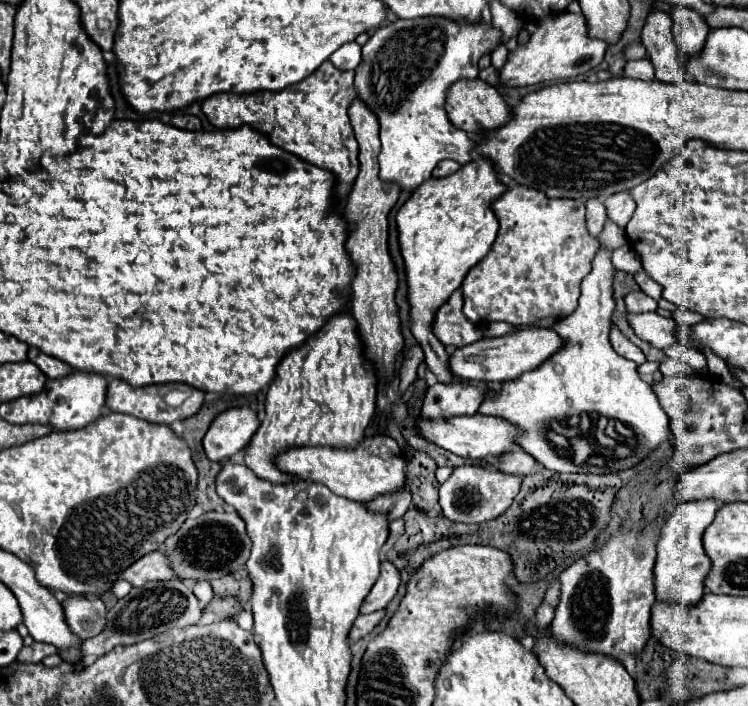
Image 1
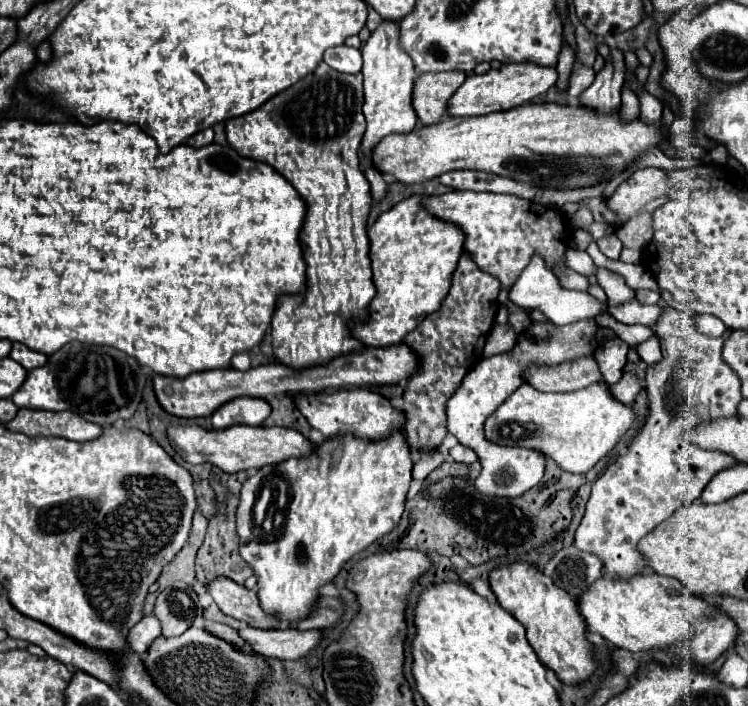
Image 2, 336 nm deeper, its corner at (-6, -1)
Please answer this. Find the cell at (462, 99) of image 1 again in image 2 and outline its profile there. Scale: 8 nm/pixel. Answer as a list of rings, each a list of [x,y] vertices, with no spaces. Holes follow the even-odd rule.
[[[428,72],[414,80],[412,106],[424,124],[436,124],[448,114],[448,102],[466,80],[464,72]]]

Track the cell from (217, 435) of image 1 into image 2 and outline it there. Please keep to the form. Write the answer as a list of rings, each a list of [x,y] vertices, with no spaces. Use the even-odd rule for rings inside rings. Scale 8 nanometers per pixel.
[[[234,398],[220,406],[212,416],[212,428],[224,430],[234,424],[248,424],[248,426],[262,426],[264,420],[270,416],[270,404],[262,398]]]

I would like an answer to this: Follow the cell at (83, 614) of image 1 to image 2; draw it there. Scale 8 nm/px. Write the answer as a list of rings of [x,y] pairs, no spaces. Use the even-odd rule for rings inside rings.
[[[144,616],[142,622],[138,622],[126,636],[126,642],[128,642],[128,648],[132,652],[136,652],[142,656],[146,654],[148,646],[152,644],[154,638],[160,636],[160,622],[156,620],[156,616]]]

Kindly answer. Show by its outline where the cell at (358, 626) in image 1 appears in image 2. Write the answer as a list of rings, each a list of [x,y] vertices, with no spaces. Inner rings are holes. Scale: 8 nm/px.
[[[246,628],[240,636],[250,642],[252,650],[278,660],[298,660],[314,650],[322,638],[324,630],[298,630],[298,628]]]

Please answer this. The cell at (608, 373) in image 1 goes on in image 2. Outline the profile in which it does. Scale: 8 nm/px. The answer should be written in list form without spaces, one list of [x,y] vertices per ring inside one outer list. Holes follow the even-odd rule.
[[[604,380],[574,392],[540,392],[530,384],[522,384],[486,420],[486,438],[500,446],[538,450],[562,470],[584,474],[618,444],[634,426],[636,416],[630,404],[622,404],[610,394]]]

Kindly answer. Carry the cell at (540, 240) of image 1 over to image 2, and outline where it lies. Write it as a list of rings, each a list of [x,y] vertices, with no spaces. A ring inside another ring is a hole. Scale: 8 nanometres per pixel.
[[[452,190],[440,196],[430,196],[424,200],[430,214],[434,214],[440,220],[458,224],[466,234],[464,250],[472,256],[472,260],[478,264],[478,268],[494,278],[500,280],[502,290],[510,290],[514,286],[514,280],[522,274],[522,270],[530,264],[532,256],[542,256],[548,270],[554,272],[554,266],[566,266],[566,250],[570,242],[570,226],[562,210],[544,206],[540,202],[530,202],[526,198],[518,198],[514,194],[490,194],[490,192],[470,192],[470,190]]]

